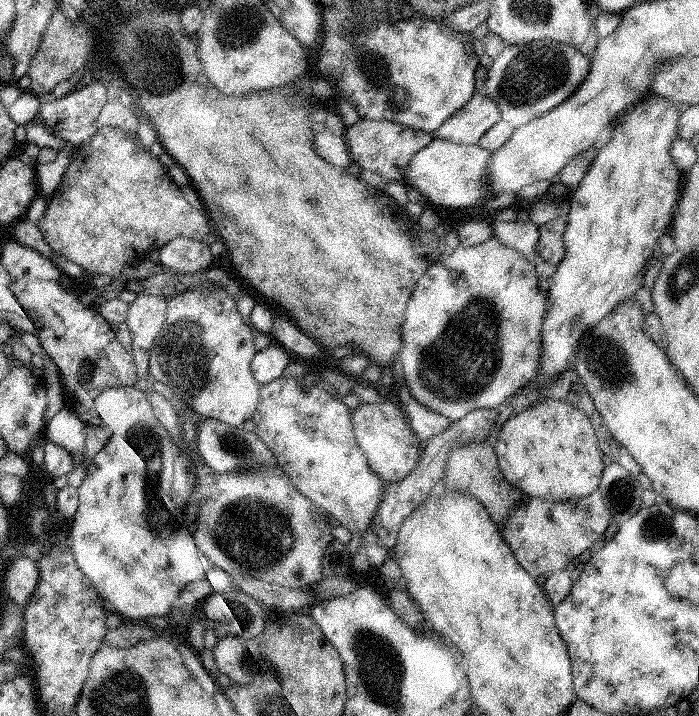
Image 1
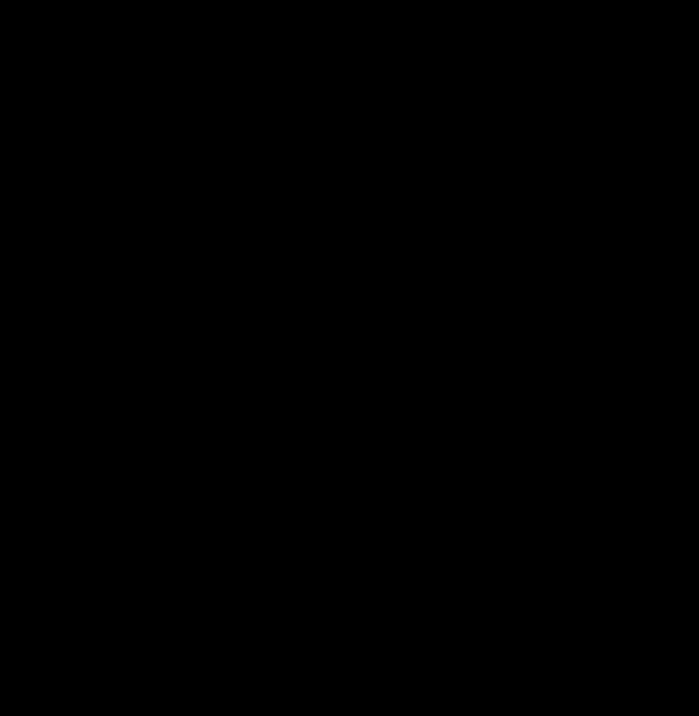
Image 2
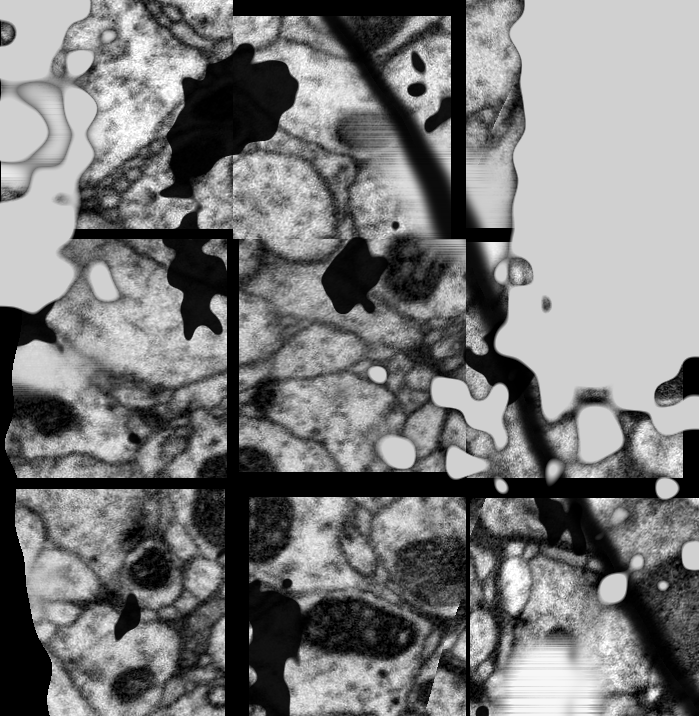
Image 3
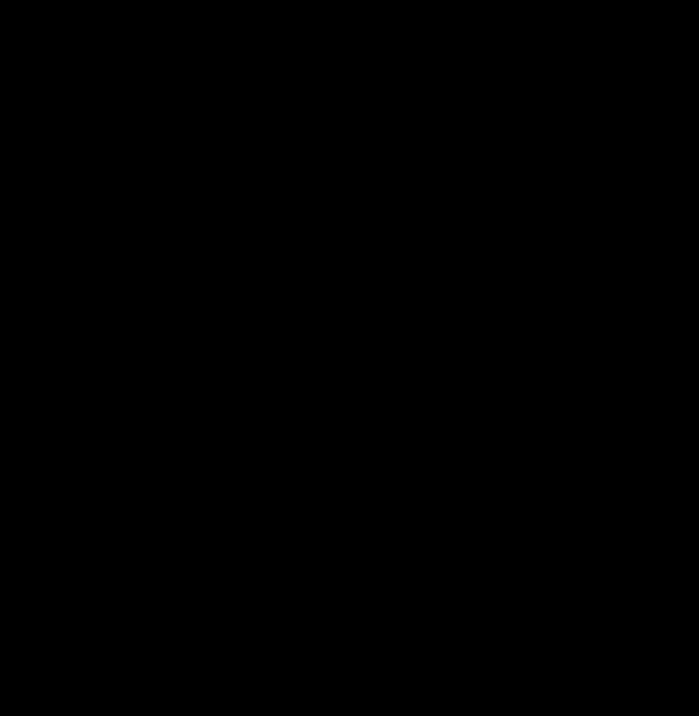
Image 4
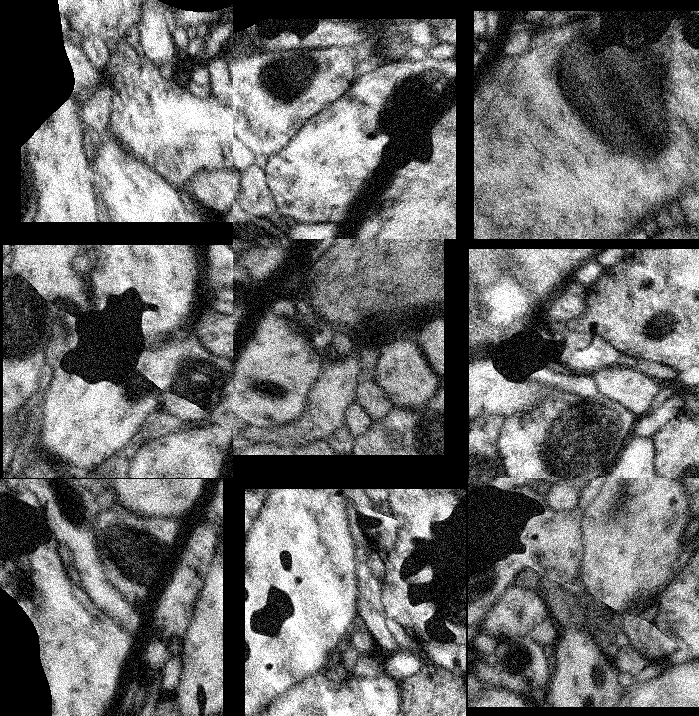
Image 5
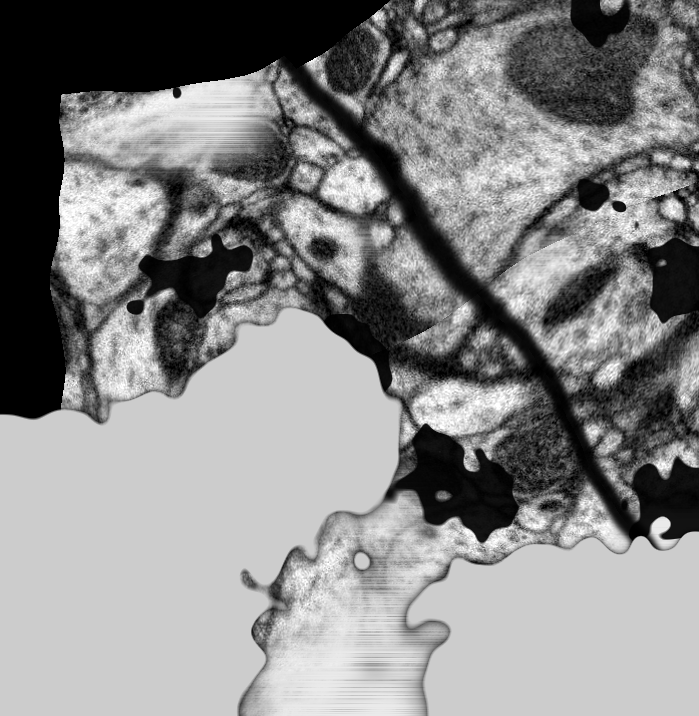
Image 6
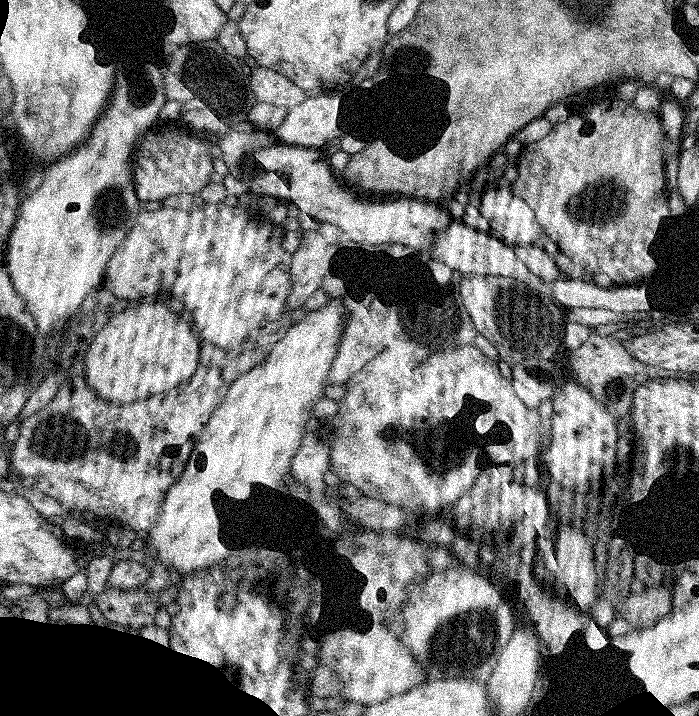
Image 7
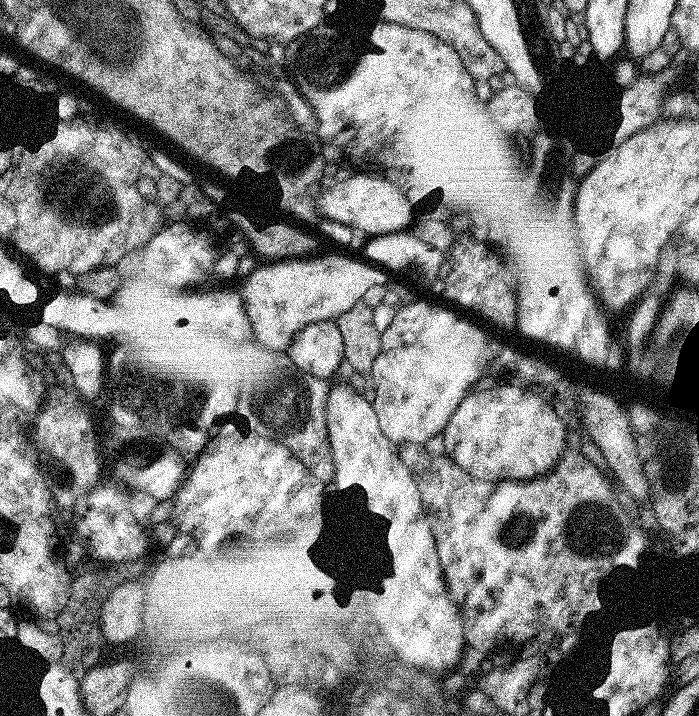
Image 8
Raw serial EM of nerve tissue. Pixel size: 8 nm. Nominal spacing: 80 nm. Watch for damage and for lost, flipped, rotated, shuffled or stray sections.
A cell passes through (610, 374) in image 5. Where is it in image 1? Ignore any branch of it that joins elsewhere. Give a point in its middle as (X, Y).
(146, 316)

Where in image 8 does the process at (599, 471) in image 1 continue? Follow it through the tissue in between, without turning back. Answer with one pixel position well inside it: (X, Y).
(506, 433)

